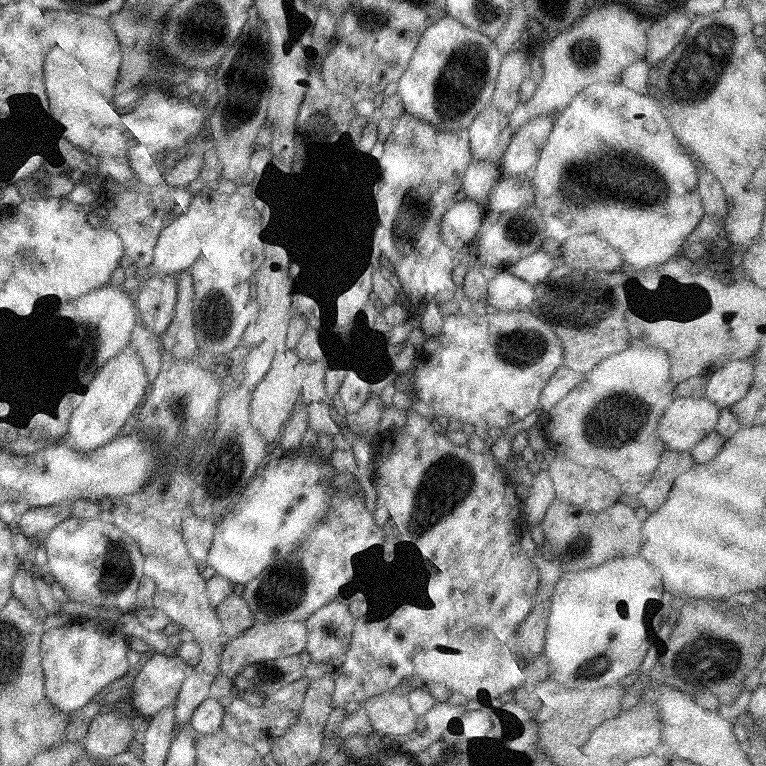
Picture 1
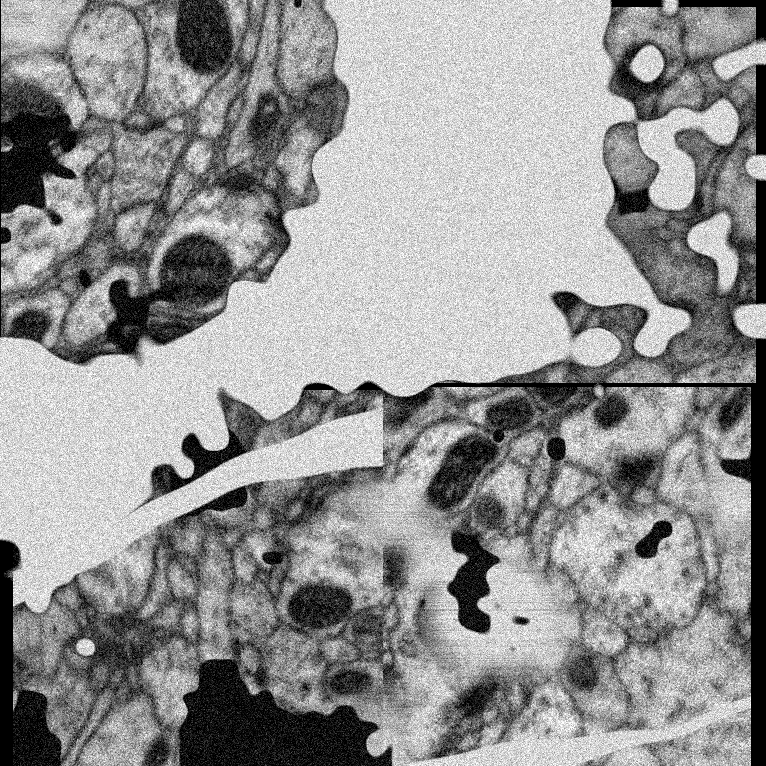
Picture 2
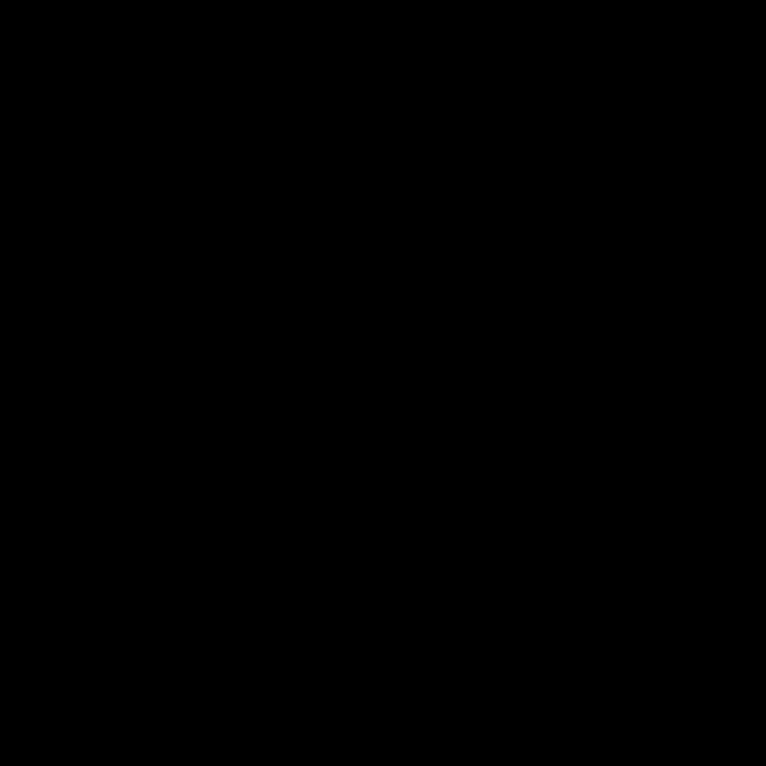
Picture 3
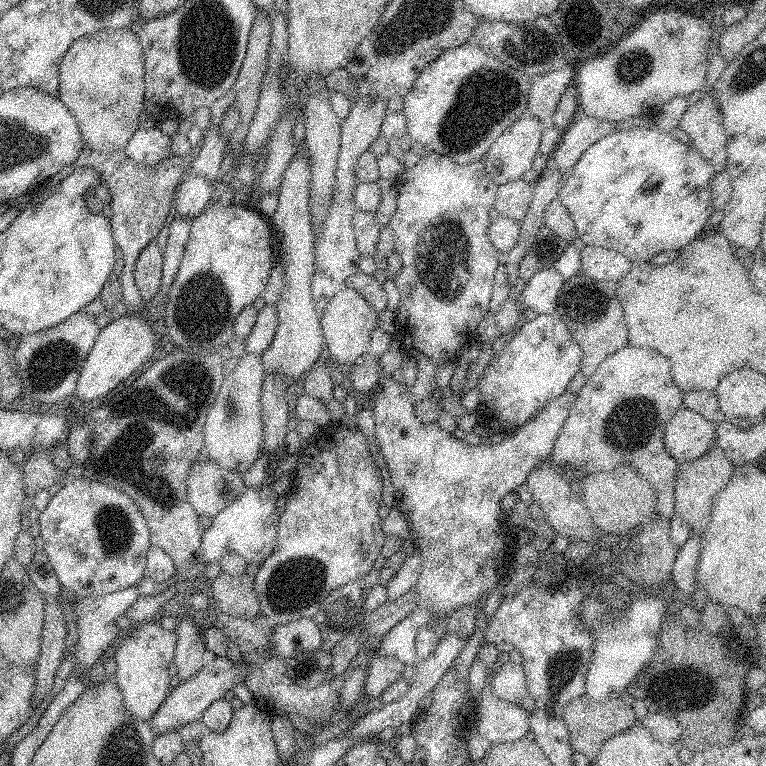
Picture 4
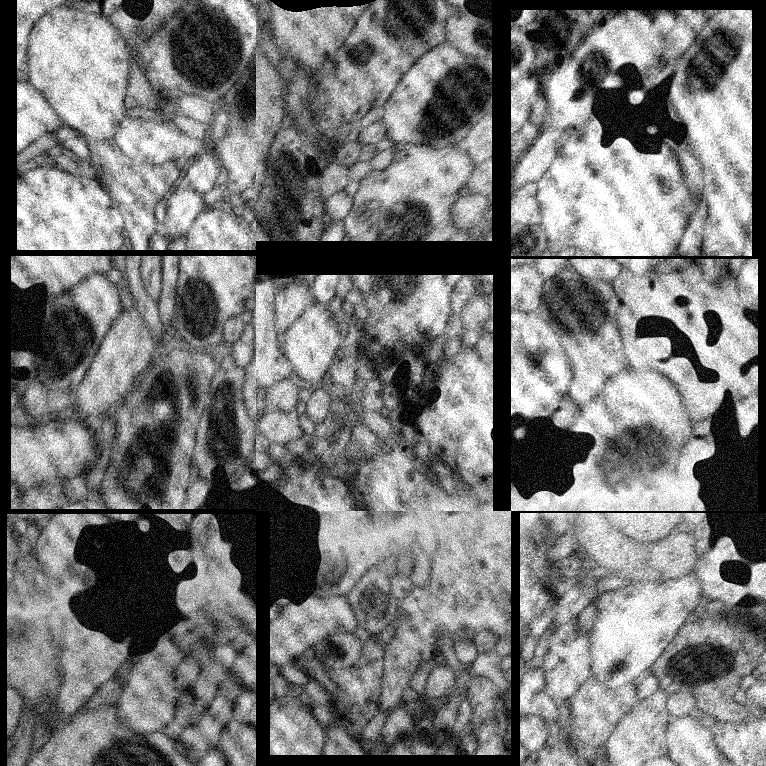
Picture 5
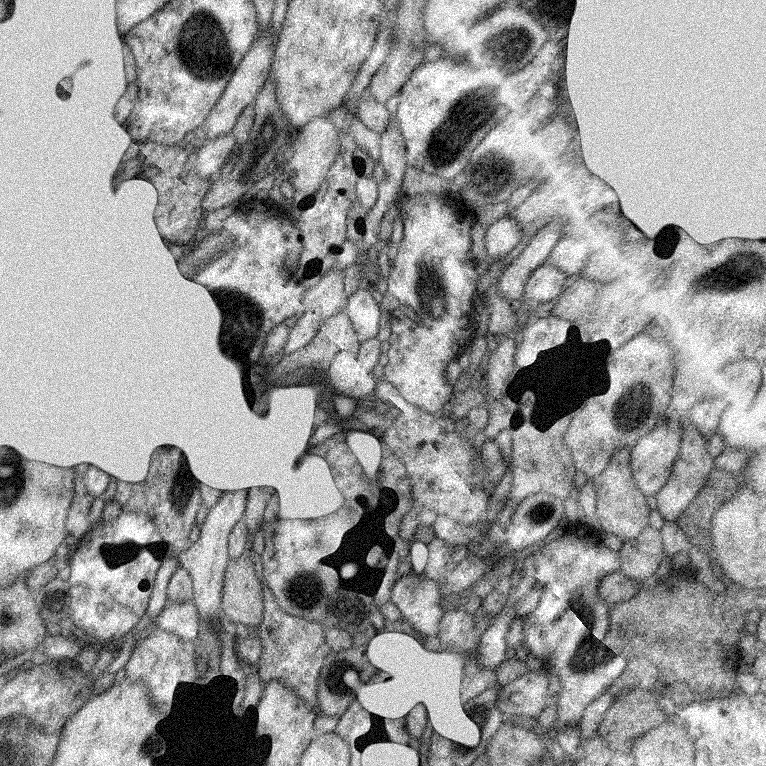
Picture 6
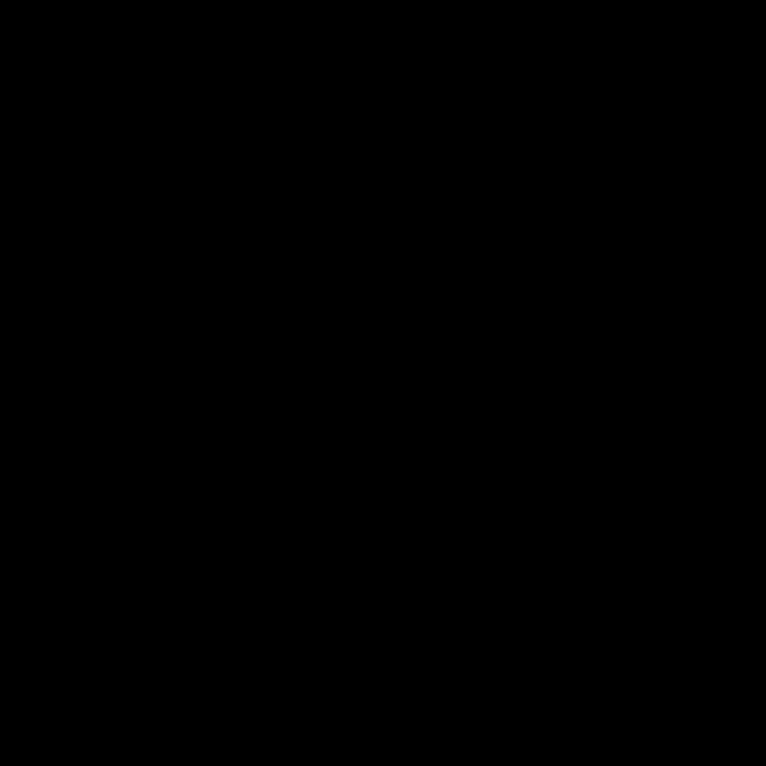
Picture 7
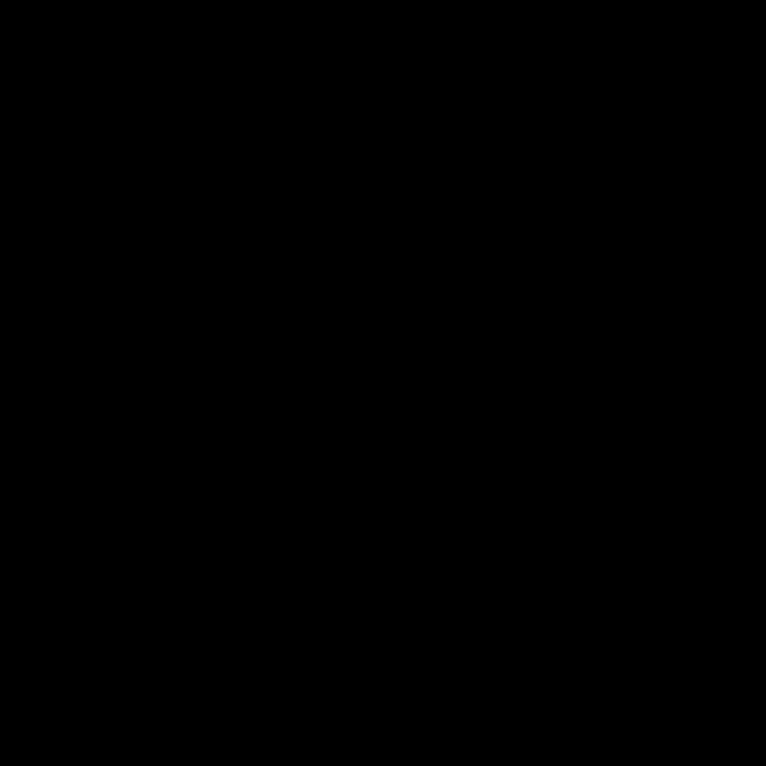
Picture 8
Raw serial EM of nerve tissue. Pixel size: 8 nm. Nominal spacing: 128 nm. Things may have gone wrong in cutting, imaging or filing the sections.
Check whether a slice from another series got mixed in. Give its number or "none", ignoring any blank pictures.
none

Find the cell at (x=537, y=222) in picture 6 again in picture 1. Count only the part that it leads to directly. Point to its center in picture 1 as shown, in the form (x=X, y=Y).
(x=479, y=180)

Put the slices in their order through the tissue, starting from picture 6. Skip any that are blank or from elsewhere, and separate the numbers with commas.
6, 2, 4, 5, 1

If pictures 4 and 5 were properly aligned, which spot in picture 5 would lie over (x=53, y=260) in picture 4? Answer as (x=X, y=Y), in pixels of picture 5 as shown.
(x=63, y=228)

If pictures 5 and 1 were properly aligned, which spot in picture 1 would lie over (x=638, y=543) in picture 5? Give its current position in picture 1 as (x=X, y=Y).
(x=593, y=514)

